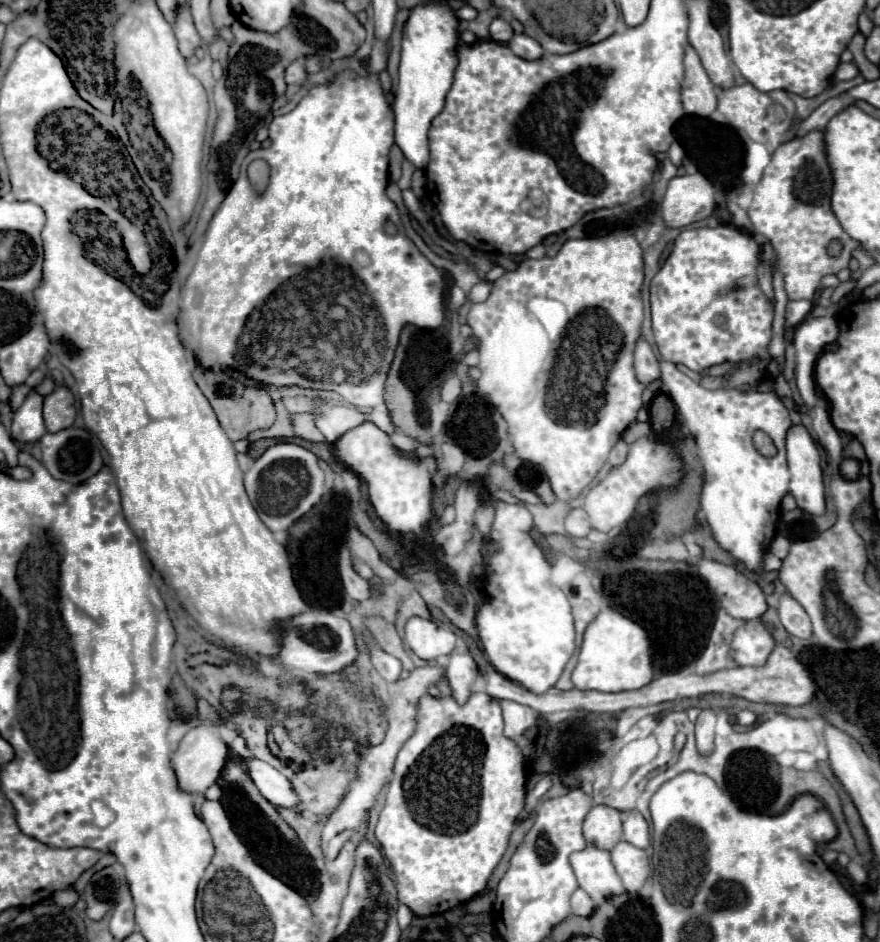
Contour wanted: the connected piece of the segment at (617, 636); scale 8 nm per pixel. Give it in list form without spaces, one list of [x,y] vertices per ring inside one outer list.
[[[607,608],[597,614],[597,618],[585,630],[585,638],[579,650],[579,662],[573,670],[573,684],[579,690],[599,690],[599,692],[623,692],[637,690],[653,680],[651,652],[647,632],[625,618],[623,614]]]

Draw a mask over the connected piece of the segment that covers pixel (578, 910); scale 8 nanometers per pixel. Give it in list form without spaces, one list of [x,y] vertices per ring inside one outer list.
[[[577,888],[571,896],[571,914],[577,914],[577,916],[589,916],[595,908],[595,902],[589,898],[589,894],[581,888]]]

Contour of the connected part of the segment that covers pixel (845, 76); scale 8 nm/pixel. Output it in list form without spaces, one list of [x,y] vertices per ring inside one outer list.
[[[847,62],[847,64],[839,64],[837,72],[835,72],[835,80],[851,80],[859,74],[859,68],[853,64],[853,62]]]

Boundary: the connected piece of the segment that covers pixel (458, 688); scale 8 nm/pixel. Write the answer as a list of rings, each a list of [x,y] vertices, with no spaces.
[[[453,652],[449,656],[449,666],[447,666],[447,674],[445,676],[447,676],[447,684],[451,688],[453,698],[463,706],[471,698],[475,680],[479,676],[477,664],[473,662],[471,654]]]

